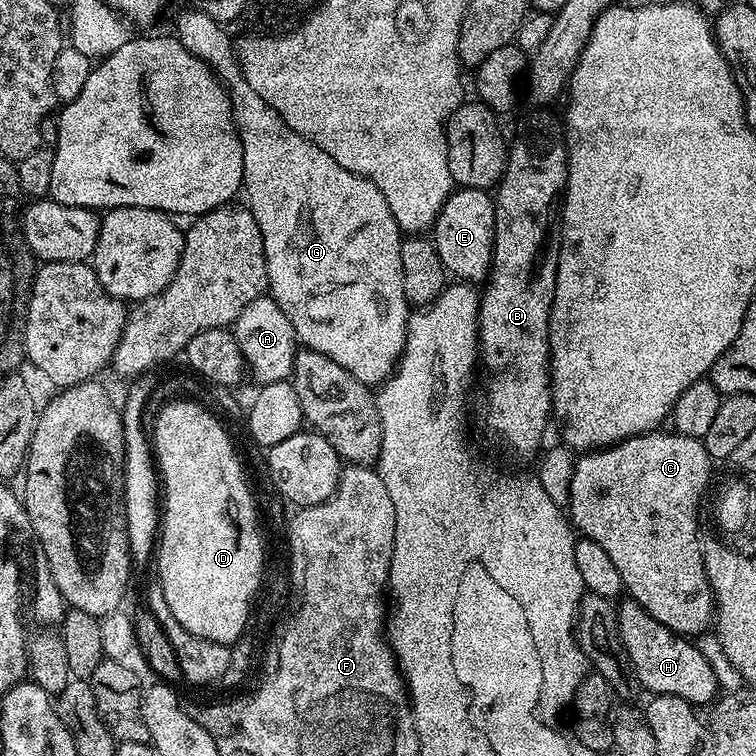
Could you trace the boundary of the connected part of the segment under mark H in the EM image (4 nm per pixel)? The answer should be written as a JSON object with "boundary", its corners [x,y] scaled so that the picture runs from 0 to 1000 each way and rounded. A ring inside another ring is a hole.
{"boundary":[[[835,791],[819,795],[815,821],[820,835],[820,853],[831,866],[840,903],[845,909],[848,905],[857,918],[896,921],[917,934],[937,934],[948,925],[950,909],[944,888],[934,870],[925,864],[919,851],[894,840],[881,828],[876,828],[876,823],[860,817],[860,812],[854,812],[854,807],[849,807],[849,802],[844,802],[844,796]]]}

